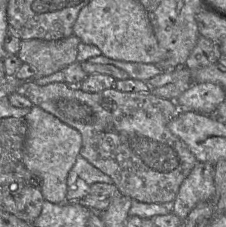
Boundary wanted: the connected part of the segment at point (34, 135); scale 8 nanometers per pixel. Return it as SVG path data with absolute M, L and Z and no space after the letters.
M37 106L26 116L28 133L23 149L25 167L39 180L43 198L53 204L66 202L67 179L82 148L82 136L76 129Z

